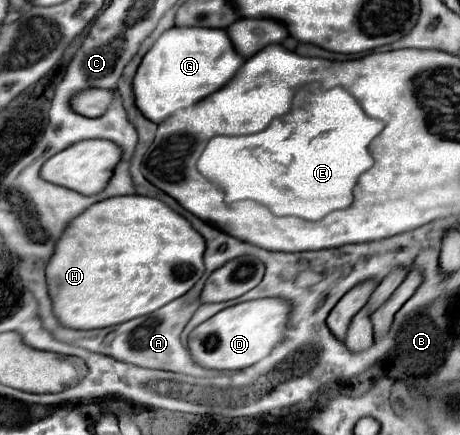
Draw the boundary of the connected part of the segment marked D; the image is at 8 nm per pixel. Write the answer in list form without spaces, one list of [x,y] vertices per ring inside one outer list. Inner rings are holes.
[[[257,299],[219,311],[191,331],[189,351],[193,361],[205,369],[217,371],[239,371],[261,361],[283,339],[287,309],[291,309],[291,305],[283,299]]]

